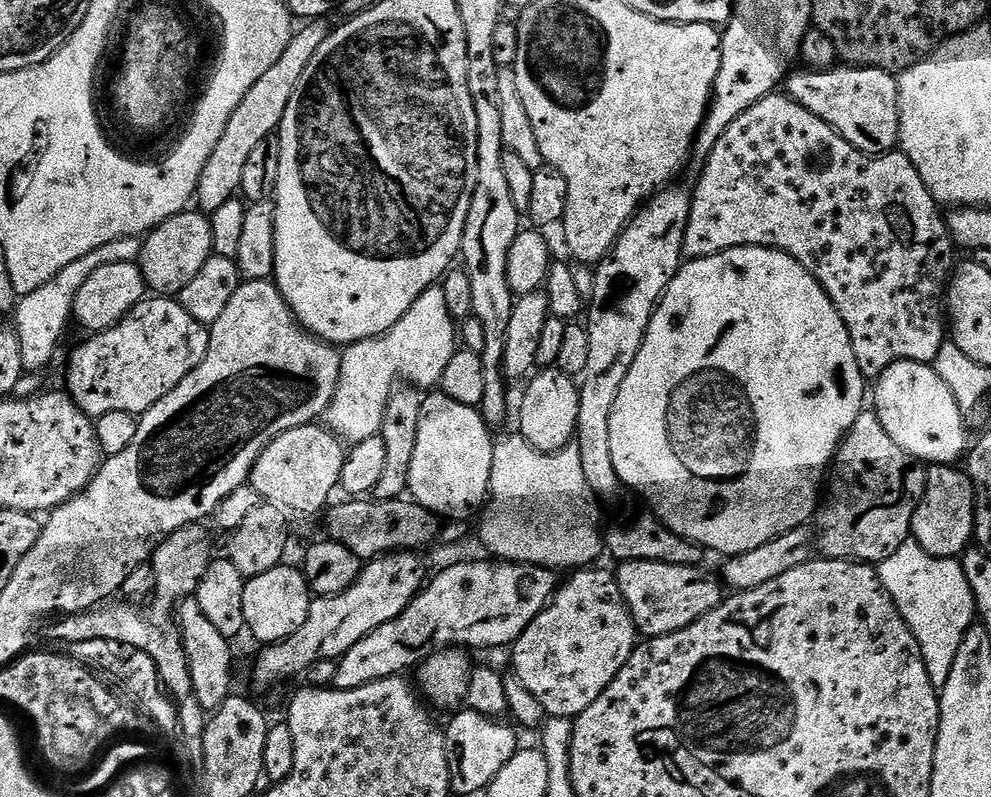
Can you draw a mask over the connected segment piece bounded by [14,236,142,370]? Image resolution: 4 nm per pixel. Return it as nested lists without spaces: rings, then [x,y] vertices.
[[[127,236],[118,238],[114,242],[106,242],[106,246],[102,246],[98,250],[90,250],[90,254],[70,262],[70,266],[62,266],[62,270],[58,270],[58,274],[54,274],[54,278],[50,278],[50,282],[46,282],[46,286],[38,286],[38,290],[33,290],[30,294],[19,297],[15,301],[16,325],[14,325],[14,331],[25,369],[44,368],[47,366],[48,360],[55,358],[56,347],[59,346],[60,339],[64,336],[64,330],[72,320],[72,307],[76,291],[78,286],[82,286],[86,277],[94,274],[94,270],[98,270],[98,266],[103,264],[137,263],[140,258],[141,243],[142,240],[139,236]]]

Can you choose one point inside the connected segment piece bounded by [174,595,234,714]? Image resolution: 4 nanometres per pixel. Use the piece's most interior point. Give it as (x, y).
(209, 656)

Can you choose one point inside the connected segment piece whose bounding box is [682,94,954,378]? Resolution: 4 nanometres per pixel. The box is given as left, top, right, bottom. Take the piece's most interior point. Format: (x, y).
(870, 233)

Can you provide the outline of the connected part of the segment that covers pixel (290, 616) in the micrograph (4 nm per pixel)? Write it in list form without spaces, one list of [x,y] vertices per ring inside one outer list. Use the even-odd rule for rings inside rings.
[[[277,566],[266,570],[266,574],[251,577],[245,583],[242,594],[242,610],[244,611],[244,626],[261,645],[277,644],[294,634],[306,622],[310,614],[310,606],[314,593],[309,588],[301,569]]]

